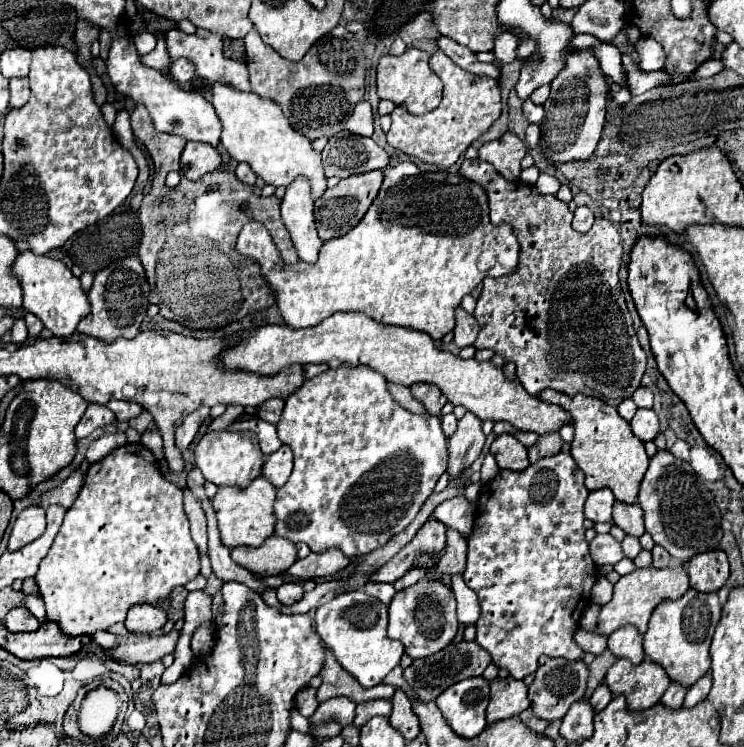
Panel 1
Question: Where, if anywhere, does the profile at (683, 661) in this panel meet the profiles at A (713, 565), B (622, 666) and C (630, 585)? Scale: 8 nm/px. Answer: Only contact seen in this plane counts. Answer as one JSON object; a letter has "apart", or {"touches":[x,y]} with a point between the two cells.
{"A":{"touches":[701,591]},"B":{"touches":[659,665]},"C":{"touches":[659,603]}}

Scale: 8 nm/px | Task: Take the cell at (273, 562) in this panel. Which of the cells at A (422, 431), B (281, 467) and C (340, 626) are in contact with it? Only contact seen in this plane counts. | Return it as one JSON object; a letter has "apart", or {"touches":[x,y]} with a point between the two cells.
{"A":{"touches":[285,539]},"B":"apart","C":"apart"}

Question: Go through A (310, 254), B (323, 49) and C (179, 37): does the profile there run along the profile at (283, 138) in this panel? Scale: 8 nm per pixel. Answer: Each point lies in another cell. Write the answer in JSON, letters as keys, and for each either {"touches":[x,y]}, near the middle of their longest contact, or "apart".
{"A":{"touches":[307,179]},"B":{"touches":[283,114]},"C":{"touches":[230,85]}}

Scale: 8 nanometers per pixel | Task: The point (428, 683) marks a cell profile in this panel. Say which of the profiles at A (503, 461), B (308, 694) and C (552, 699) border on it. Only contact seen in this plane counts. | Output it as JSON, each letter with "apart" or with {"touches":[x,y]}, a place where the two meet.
{"A":"apart","B":"apart","C":"apart"}

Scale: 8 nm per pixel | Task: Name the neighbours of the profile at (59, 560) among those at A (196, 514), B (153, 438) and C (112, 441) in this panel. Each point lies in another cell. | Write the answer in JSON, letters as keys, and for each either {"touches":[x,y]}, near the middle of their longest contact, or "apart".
{"A":{"touches":[189,523]},"B":{"touches":[150,450]},"C":{"touches":[109,453]}}

